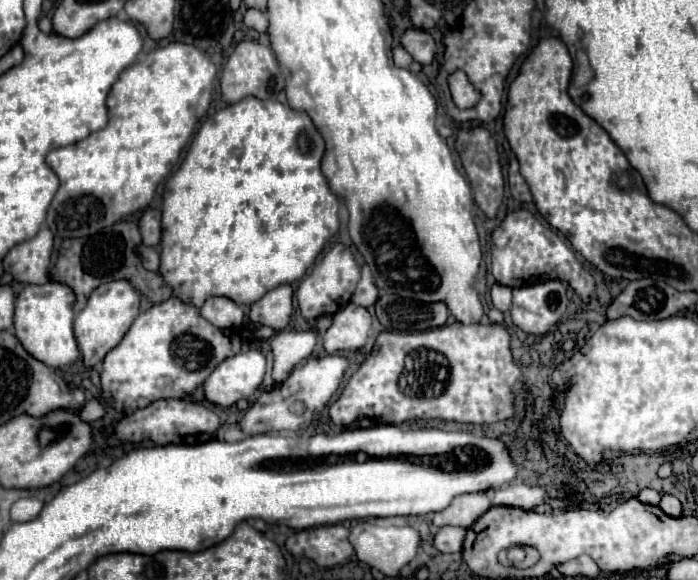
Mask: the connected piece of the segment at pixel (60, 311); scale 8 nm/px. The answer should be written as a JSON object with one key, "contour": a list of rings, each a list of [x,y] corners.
{"contour":[[[46,282],[42,286],[28,284],[18,294],[16,310],[14,310],[14,328],[16,336],[36,360],[44,362],[50,368],[62,368],[66,364],[72,364],[78,360],[80,352],[74,340],[72,332],[72,304],[74,304],[74,292],[58,282]]]}

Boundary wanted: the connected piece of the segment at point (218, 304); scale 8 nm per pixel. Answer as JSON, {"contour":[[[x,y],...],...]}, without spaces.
{"contour":[[[214,296],[202,306],[202,316],[210,320],[210,324],[214,324],[216,328],[240,328],[244,312],[232,300]]]}

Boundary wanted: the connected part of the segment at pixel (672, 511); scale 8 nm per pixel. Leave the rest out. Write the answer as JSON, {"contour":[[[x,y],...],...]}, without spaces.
{"contour":[[[664,494],[658,506],[660,506],[668,516],[672,516],[672,518],[680,518],[680,516],[682,516],[682,504],[680,500],[678,500],[676,496],[672,496],[672,494]]]}

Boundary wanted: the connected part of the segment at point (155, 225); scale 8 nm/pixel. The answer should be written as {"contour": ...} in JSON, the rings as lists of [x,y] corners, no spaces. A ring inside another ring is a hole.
{"contour":[[[144,210],[140,216],[140,232],[142,232],[142,242],[146,246],[158,246],[160,244],[160,212],[158,210]]]}

